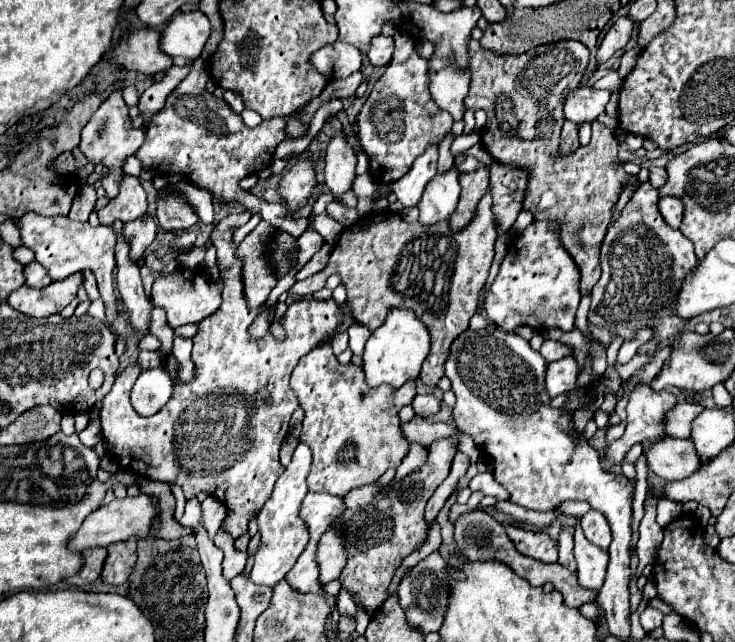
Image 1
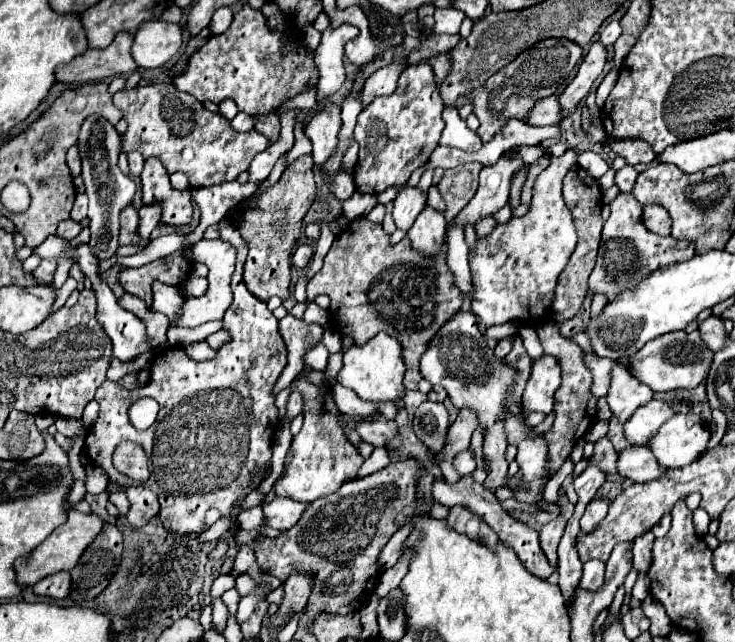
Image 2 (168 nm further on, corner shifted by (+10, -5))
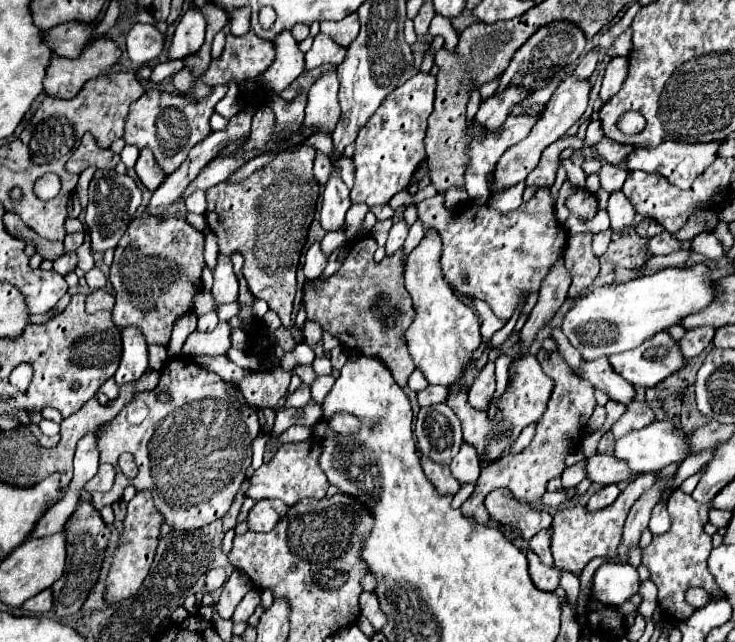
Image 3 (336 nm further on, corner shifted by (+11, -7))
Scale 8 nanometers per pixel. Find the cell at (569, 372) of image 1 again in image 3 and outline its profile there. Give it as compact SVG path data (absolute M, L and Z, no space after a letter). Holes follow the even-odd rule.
M524 355L522 359L514 361L510 365L512 369L512 389L506 391L500 399L498 399L498 413L494 417L494 421L490 421L486 417L486 411L474 411L468 401L466 401L466 389L454 389L448 397L448 405L452 407L452 411L458 415L460 423L462 423L462 433L464 433L464 441L474 445L478 449L478 455L488 449L490 459L498 459L502 457L512 441L518 437L518 433L530 425L536 423L540 419L540 415L544 415L544 407L550 399L552 393L552 379L548 379L538 363L538 359L534 355Z

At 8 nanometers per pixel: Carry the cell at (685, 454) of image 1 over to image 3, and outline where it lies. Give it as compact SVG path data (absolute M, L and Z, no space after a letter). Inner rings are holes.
M594 455L588 459L588 477L594 483L600 485L610 485L610 483L620 483L632 477L632 471L628 471L628 463L620 463L620 459L612 455Z

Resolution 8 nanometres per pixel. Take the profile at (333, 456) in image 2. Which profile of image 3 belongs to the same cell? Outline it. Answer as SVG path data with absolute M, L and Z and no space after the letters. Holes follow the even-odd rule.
M310 435L308 439L298 443L282 445L272 457L272 461L264 463L254 471L250 479L250 489L246 495L254 499L280 499L286 505L298 503L300 499L322 499L330 483L324 471L320 469L320 463L318 463L320 453L322 453L322 441L316 435Z

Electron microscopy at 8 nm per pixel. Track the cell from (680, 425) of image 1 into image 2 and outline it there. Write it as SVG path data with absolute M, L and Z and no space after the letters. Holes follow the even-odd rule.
M653 399L647 405L641 405L637 413L633 413L633 417L623 425L625 439L631 445L645 445L645 441L649 441L653 435L653 429L657 429L657 425L663 425L665 419L673 415L675 411L667 403Z

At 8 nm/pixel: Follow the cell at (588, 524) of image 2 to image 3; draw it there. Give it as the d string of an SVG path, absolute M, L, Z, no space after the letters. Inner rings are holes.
M606 485L606 487L602 487L598 493L594 493L594 495L590 497L586 509L588 509L588 511L600 511L600 509L608 507L610 503L614 503L618 495L620 495L618 485Z

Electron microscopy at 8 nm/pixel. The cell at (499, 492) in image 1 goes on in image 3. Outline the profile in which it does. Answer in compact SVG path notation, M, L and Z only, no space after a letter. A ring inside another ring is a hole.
M446 403L420 407L414 435L420 453L438 465L448 465L464 443L460 421Z

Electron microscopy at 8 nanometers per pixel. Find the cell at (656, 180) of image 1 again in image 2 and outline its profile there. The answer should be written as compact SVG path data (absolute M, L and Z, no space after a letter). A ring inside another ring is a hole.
M625 165L615 173L615 185L619 187L619 191L631 191L635 179L637 179L637 171L631 165Z

